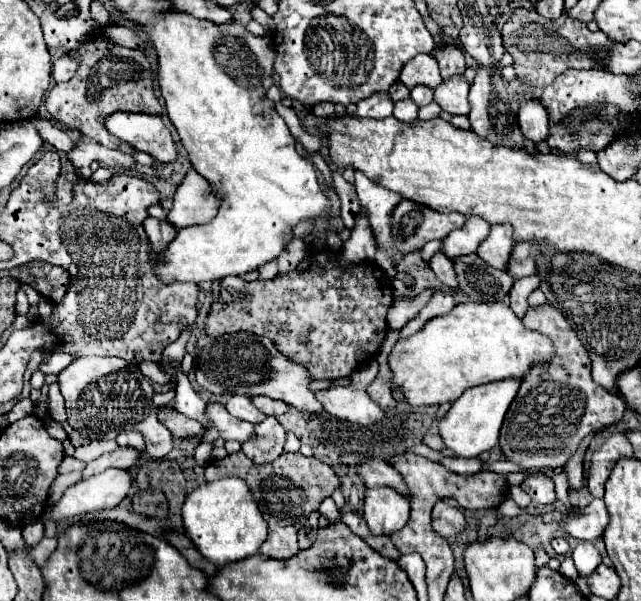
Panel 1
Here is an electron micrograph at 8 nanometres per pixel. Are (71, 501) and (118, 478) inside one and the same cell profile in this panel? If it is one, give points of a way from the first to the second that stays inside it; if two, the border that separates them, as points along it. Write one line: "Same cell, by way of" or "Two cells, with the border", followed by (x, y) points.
Same cell, by way of (94, 492)

